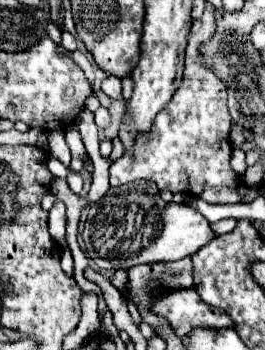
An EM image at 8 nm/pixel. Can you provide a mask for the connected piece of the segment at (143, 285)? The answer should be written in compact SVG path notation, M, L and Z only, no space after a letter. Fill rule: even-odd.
M183 258L179 262L155 262L155 264L139 264L127 270L129 282L123 298L127 302L137 302L143 310L151 312L155 298L175 290L195 288L193 282L193 264L191 258Z

